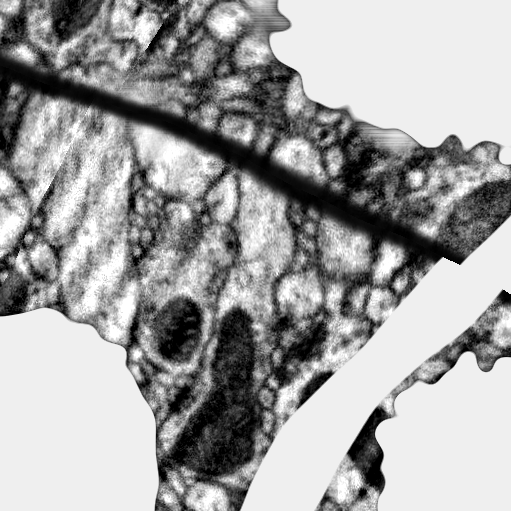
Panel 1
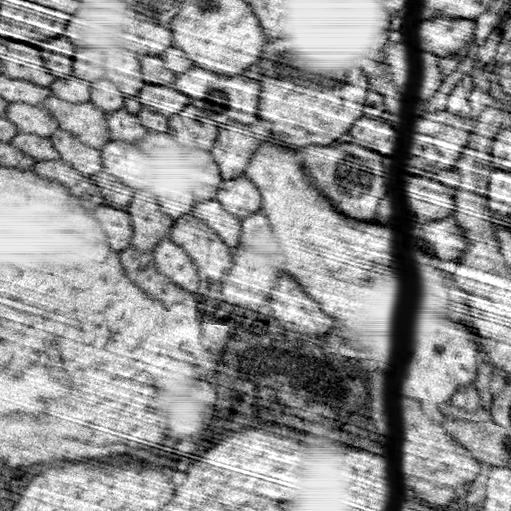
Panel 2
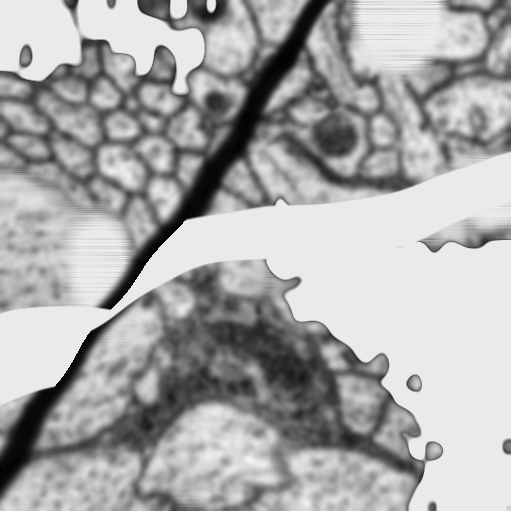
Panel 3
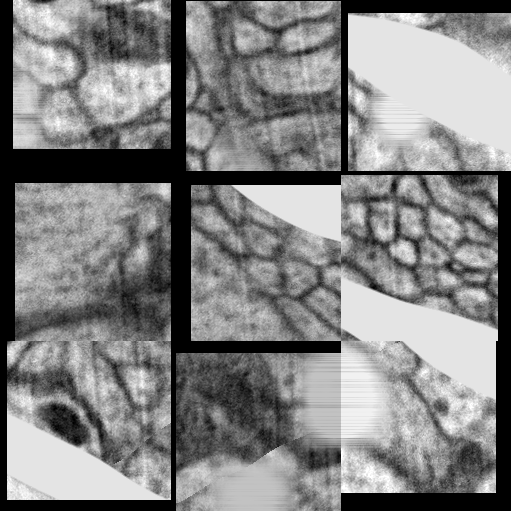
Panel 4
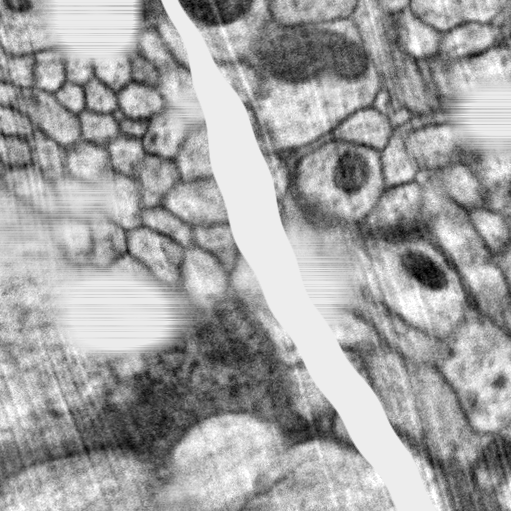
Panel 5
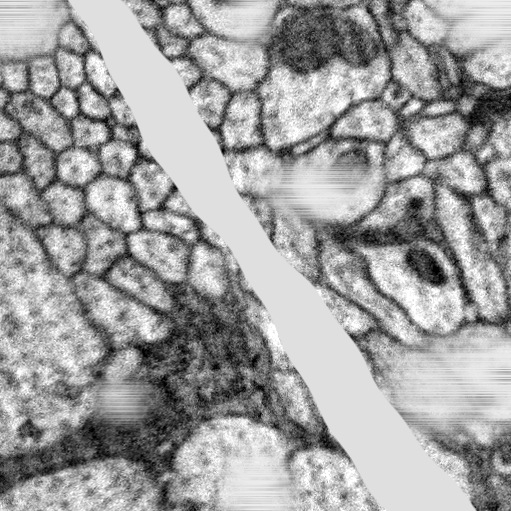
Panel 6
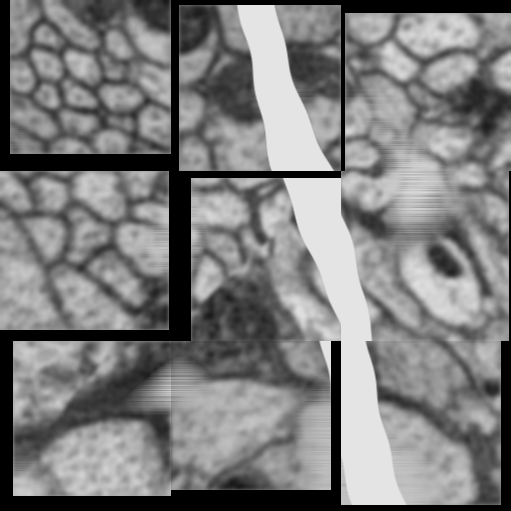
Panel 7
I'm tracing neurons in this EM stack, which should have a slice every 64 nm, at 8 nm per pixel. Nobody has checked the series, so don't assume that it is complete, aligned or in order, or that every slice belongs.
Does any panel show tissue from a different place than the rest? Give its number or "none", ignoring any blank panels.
1

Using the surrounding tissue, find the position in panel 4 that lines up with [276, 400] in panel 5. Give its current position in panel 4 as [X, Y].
[270, 440]

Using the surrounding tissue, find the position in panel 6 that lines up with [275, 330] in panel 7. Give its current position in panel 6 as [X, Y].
[244, 344]

